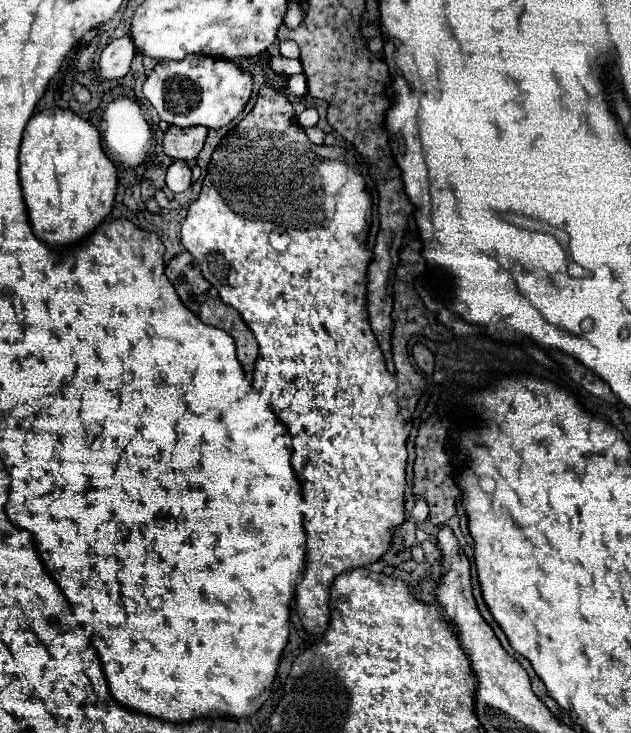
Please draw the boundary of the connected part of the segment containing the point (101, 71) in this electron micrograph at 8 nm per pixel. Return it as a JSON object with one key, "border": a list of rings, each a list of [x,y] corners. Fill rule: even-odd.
{"border":[[[129,36],[113,40],[101,52],[93,82],[109,82],[109,80],[123,78],[131,68],[133,56],[135,56],[135,48],[133,48]]]}

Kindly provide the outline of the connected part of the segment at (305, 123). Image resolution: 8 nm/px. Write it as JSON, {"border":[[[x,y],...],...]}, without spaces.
{"border":[[[307,108],[305,112],[301,112],[301,114],[297,116],[297,120],[299,120],[299,124],[301,124],[303,128],[309,128],[309,126],[315,126],[315,124],[317,124],[319,114],[317,114],[315,108]]]}

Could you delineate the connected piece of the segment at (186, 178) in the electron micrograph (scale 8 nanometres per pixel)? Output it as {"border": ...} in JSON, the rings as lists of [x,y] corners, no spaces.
{"border":[[[181,160],[173,162],[167,170],[165,182],[167,182],[167,188],[171,192],[175,192],[175,194],[185,192],[191,186],[191,168],[189,168],[189,164],[181,162]]]}

